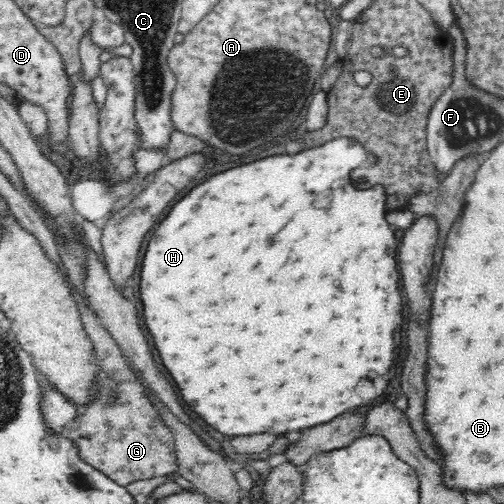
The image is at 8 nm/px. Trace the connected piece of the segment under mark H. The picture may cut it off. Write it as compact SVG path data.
M336 138L294 156L270 156L220 172L208 178L204 184L192 188L180 202L176 202L168 216L159 221L158 228L152 232L140 268L144 326L152 336L152 344L162 366L176 384L182 402L216 432L231 438L266 432L278 436L286 432L303 431L334 420L338 414L378 398L388 382L396 376L396 372L386 372L396 366L396 348L400 346L400 340L396 340L392 334L402 332L402 294L398 290L400 276L394 258L396 239L394 229L390 229L385 219L385 189L382 185L363 186L354 178L350 180L349 172L365 160L362 145L356 140Z

